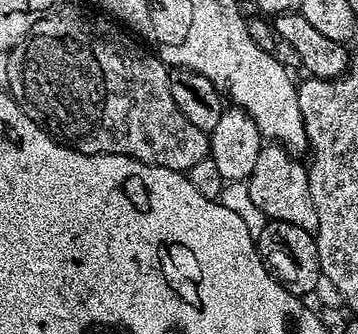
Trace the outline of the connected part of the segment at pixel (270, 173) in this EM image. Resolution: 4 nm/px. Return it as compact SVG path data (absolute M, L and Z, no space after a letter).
M262 145L259 160L255 160L255 168L247 179L249 198L253 201L250 203L252 209L263 212L269 220L295 224L295 228L313 232L319 224L319 212L311 196L308 173L293 158L296 157L283 146Z

